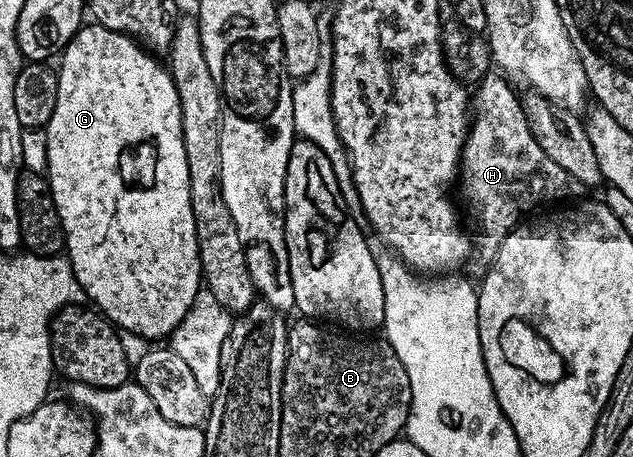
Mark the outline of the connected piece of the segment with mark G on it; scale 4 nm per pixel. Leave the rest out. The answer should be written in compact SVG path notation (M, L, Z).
M97 23L83 24L78 34L62 50L60 60L62 66L57 66L56 69L58 74L56 111L52 111L52 119L46 124L44 132L48 139L46 173L52 199L56 203L56 211L60 215L60 223L66 236L65 256L69 257L72 271L80 287L86 292L87 298L111 325L122 331L127 329L138 337L169 338L184 319L184 315L188 315L188 307L192 307L192 299L196 299L198 290L203 284L202 264L198 258L198 236L190 198L188 155L184 155L180 99L176 95L176 87L170 78L169 68L163 62L161 65L158 62L161 60L155 54L143 49L133 37L106 29Z

